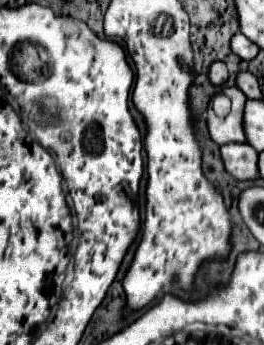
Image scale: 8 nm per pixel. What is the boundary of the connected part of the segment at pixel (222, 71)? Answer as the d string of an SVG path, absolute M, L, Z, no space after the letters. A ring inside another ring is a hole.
M212 62L210 68L208 68L208 80L214 84L214 86L222 86L228 78L228 70L226 70L226 64L224 62Z

